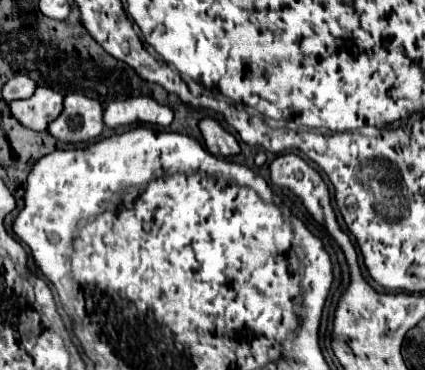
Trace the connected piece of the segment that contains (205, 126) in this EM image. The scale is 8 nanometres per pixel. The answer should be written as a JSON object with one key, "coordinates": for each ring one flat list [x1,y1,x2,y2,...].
{"coordinates":[[205,117,199,123,199,129,203,133,205,147,209,149,209,153,213,153,217,157,235,157,239,153,237,139,229,131,225,131,215,119]]}

